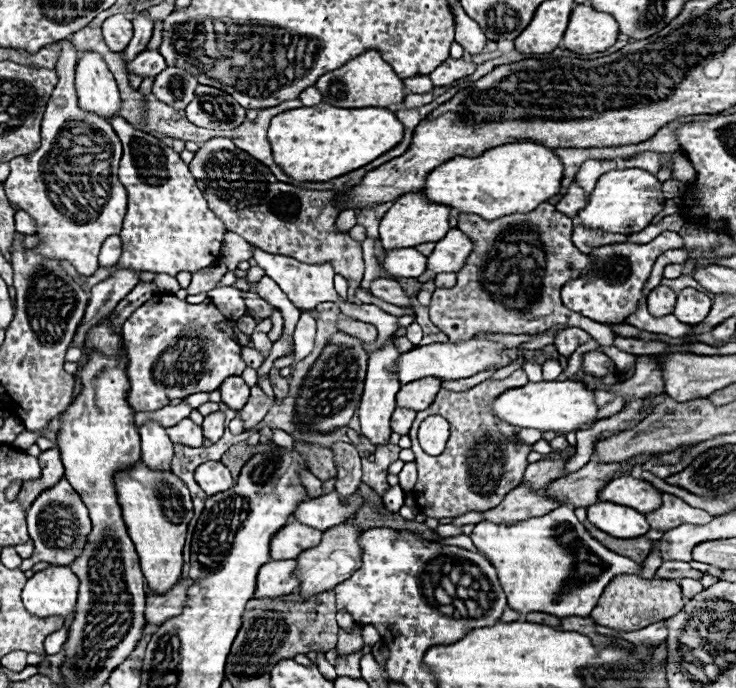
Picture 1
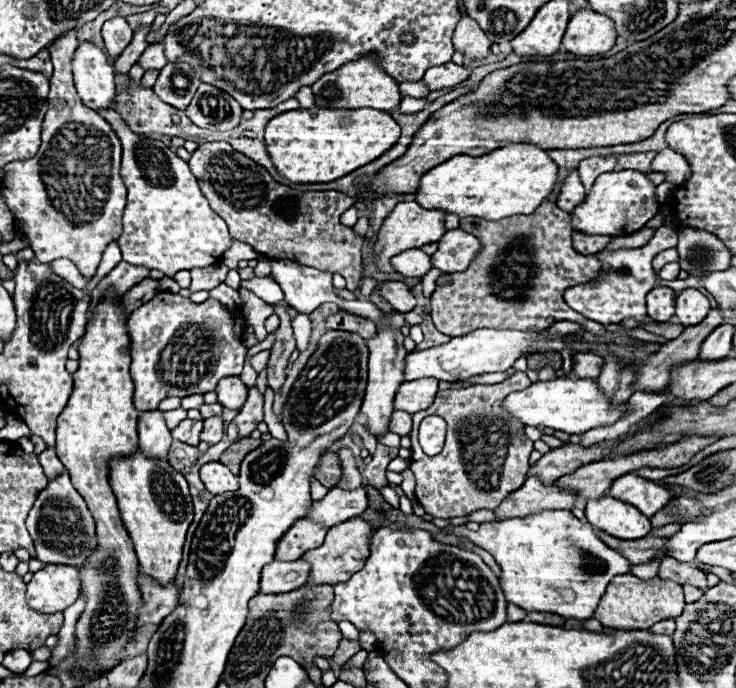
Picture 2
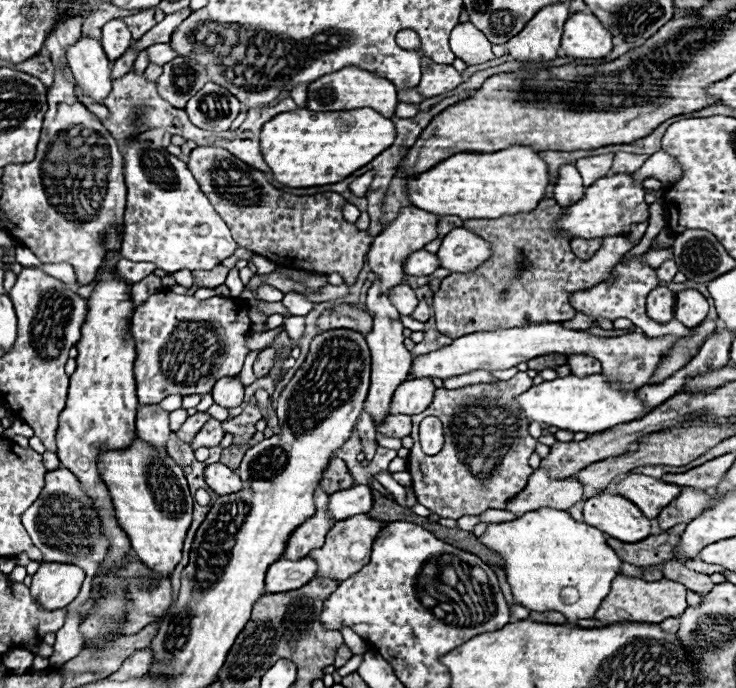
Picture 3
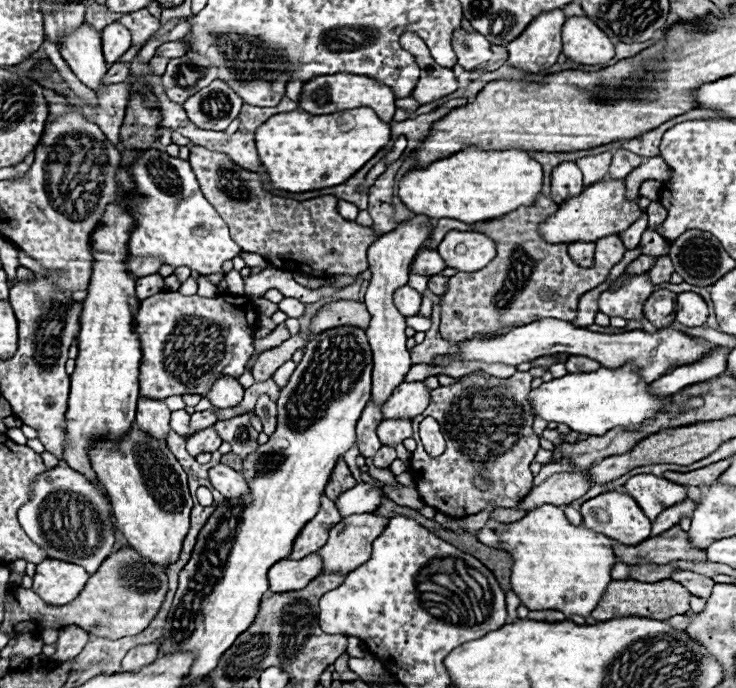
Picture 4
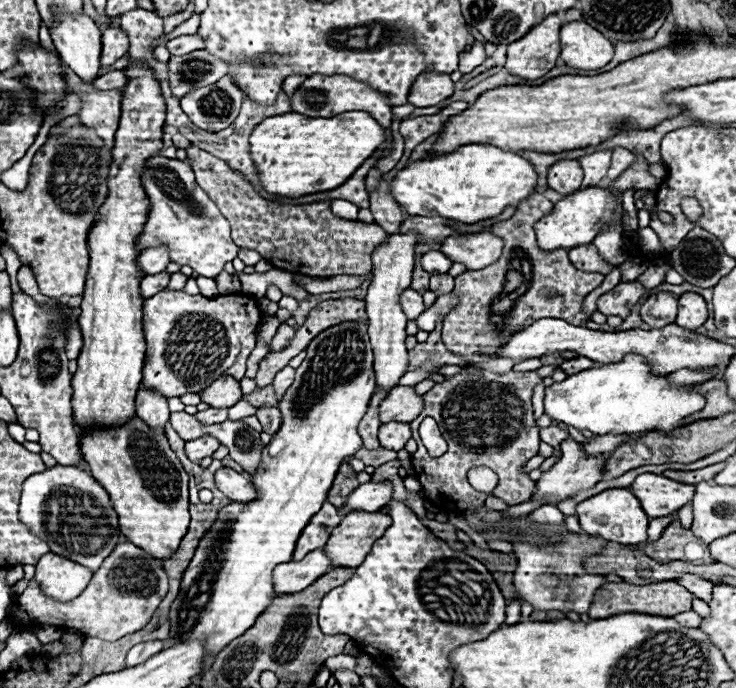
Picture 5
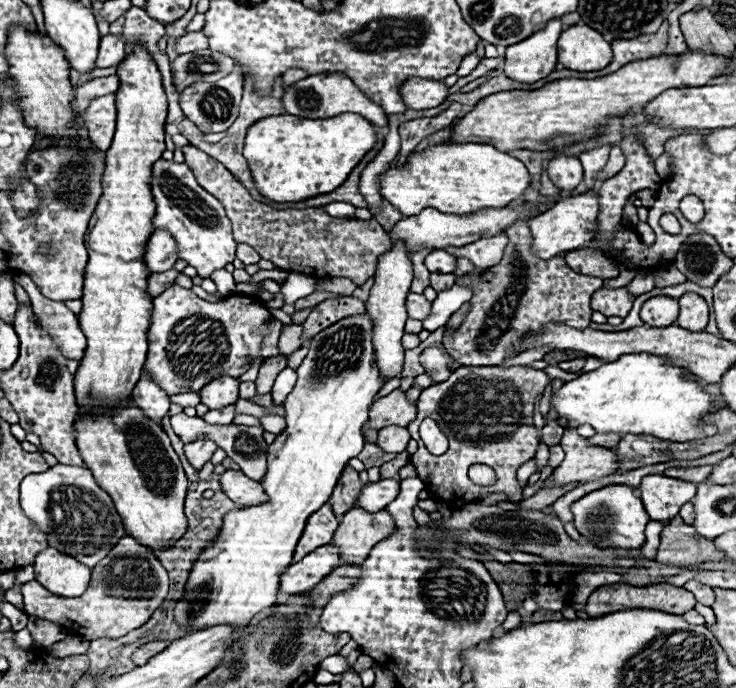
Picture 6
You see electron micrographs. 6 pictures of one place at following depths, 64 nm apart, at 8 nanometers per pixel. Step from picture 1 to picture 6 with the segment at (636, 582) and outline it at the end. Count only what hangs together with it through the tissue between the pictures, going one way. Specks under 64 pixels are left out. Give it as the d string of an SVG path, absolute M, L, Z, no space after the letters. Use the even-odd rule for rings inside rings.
M608 584L608 586L600 586L598 590L590 594L586 602L586 612L588 616L604 616L610 612L628 610L628 608L652 608L652 610L664 610L670 614L686 614L694 610L694 606L696 606L694 594L684 588L676 588L668 584L654 584L654 586L642 586L642 588L630 586L630 584Z

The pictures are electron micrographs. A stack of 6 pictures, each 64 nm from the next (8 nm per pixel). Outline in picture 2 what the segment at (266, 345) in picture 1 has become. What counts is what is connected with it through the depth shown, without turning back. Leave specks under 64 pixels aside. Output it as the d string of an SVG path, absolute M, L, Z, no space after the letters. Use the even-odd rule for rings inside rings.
M240 288L240 298L244 300L244 308L242 314L246 316L246 320L254 326L254 334L258 336L258 340L266 338L266 330L264 330L264 322L266 318L272 314L272 306L268 306L266 302L262 302L254 292Z

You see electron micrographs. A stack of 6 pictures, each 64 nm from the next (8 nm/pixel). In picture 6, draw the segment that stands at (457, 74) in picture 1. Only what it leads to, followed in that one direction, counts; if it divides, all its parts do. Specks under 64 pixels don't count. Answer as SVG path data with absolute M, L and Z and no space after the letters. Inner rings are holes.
M406 78L400 86L400 96L406 108L428 110L440 106L448 96L448 86L442 80Z

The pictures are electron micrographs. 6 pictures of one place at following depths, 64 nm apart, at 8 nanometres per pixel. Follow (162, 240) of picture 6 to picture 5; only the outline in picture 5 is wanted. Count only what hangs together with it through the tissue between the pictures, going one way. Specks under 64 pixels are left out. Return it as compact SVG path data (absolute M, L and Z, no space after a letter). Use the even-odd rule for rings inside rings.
M156 246L156 248L148 248L140 254L138 258L140 268L144 270L144 274L160 274L168 268L170 264L170 256L168 250L164 246Z

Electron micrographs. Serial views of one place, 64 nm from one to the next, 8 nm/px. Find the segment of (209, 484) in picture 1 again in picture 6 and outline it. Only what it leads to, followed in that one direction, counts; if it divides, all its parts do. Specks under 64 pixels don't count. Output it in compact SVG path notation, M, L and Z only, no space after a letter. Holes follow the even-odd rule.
M226 470L222 474L222 490L232 502L240 504L242 508L250 508L250 506L268 502L268 496L262 484L256 480L250 480L240 470Z

